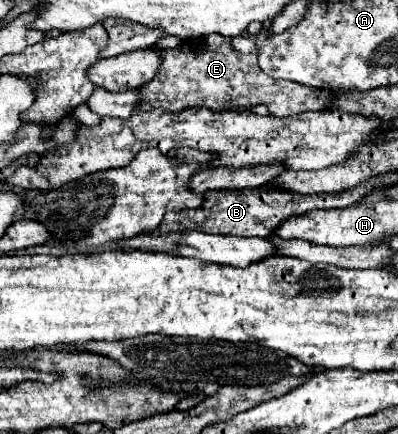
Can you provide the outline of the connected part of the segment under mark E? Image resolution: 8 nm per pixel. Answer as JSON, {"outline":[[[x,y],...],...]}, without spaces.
{"outline":[[[221,34],[183,40],[179,48],[159,52],[163,56],[161,68],[151,82],[141,86],[139,108],[143,110],[163,108],[167,112],[177,112],[191,106],[205,106],[215,112],[249,112],[253,106],[265,104],[273,116],[295,116],[305,110],[327,110],[335,102],[335,94],[329,90],[313,90],[309,86],[297,86],[297,82],[277,82],[261,74],[257,54],[235,52],[229,46],[229,38]]]}

